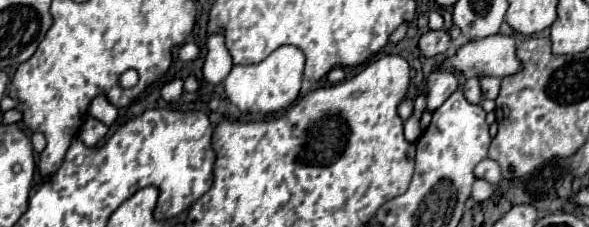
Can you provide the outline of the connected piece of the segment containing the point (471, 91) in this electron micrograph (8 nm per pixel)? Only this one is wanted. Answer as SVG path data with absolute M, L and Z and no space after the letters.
M468 78L464 84L464 96L466 96L466 100L468 102L472 102L472 104L478 104L480 102L480 84L478 84L478 78Z

